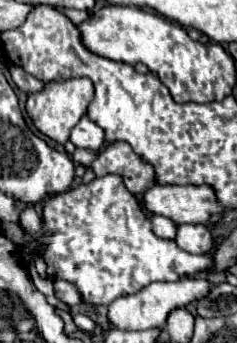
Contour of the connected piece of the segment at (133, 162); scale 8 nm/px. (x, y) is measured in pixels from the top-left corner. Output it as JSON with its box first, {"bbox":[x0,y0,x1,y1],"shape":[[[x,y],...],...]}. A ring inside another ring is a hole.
{"bbox":[90,143,154,195],"shape":[[[114,143],[104,147],[98,157],[90,163],[90,169],[96,177],[104,177],[108,173],[118,173],[124,179],[124,187],[132,195],[142,195],[154,181],[154,169],[144,163],[128,143]]]}

